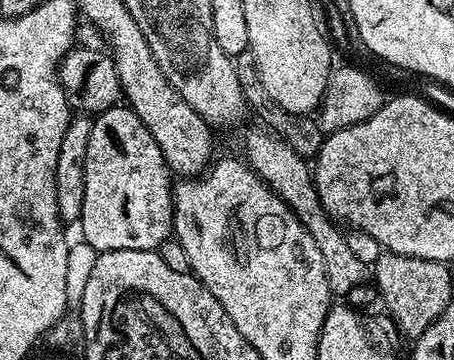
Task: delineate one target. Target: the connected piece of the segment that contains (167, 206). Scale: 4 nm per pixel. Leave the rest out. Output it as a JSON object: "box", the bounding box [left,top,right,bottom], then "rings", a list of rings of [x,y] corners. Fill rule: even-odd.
{"box":[79,104,175,252],"rings":[[[118,104],[112,106],[110,110],[104,110],[102,114],[93,118],[93,127],[91,128],[91,140],[87,140],[87,160],[85,161],[85,191],[83,192],[83,212],[79,219],[81,234],[85,237],[87,245],[93,249],[93,252],[102,250],[157,250],[167,241],[170,241],[173,234],[173,188],[175,182],[171,177],[171,171],[159,144],[155,144],[155,136],[143,128],[143,120],[135,116],[135,112],[129,109],[128,105]]]}

